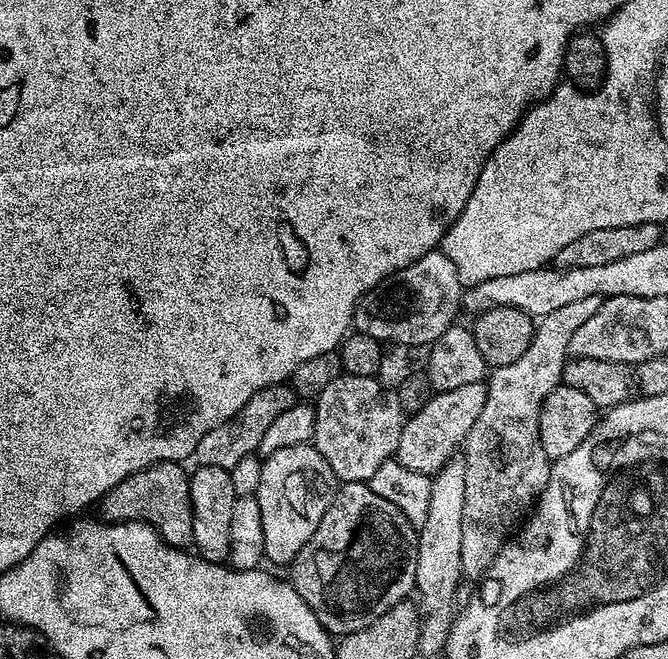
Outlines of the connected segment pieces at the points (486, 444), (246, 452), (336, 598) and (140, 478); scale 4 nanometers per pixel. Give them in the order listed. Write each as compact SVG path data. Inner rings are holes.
M598 296L579 299L578 302L567 303L566 306L539 317L532 329L530 346L526 346L522 358L510 362L510 366L491 369L487 377L486 406L482 406L482 414L478 414L474 426L470 426L470 434L462 445L462 459L466 470L466 494L462 509L461 570L465 577L483 577L494 562L494 558L504 549L506 541L521 527L522 521L535 509L536 501L546 490L552 461L549 460L546 450L542 450L542 442L538 434L542 402L562 382L564 365L569 359L570 338L574 338L576 331L594 315L594 310L598 310L600 301L601 297Z
M287 383L271 384L258 390L254 394L254 398L250 398L250 402L246 402L246 406L242 406L242 410L238 410L238 414L234 414L234 418L222 422L222 426L214 426L214 430L210 430L210 434L202 434L202 442L198 442L196 447L195 463L222 466L226 469L236 467L242 458L253 455L259 449L262 438L266 435L266 429L297 402L296 392Z
M367 482L341 483L318 530L292 560L290 583L329 634L349 636L413 595L416 546L417 529L398 506L378 498Z
M171 460L151 464L148 468L130 474L98 501L98 509L100 508L101 514L104 515L101 517L108 522L140 520L143 524L149 524L170 547L191 549L194 514L190 502L190 472L184 467L183 463Z

